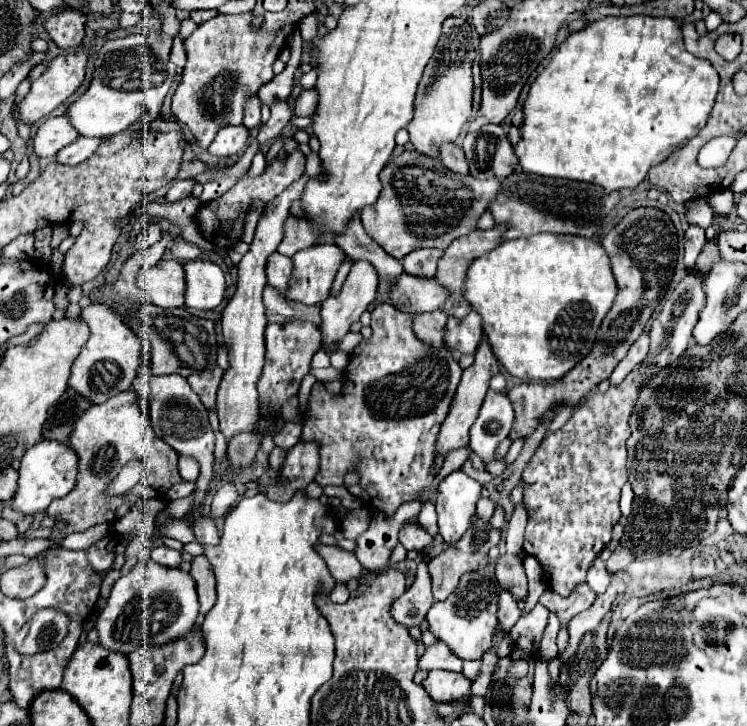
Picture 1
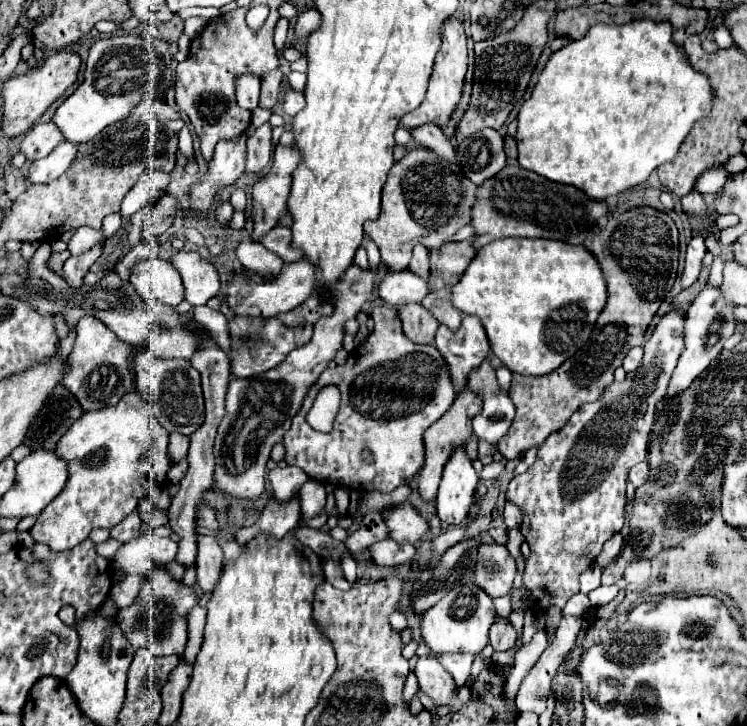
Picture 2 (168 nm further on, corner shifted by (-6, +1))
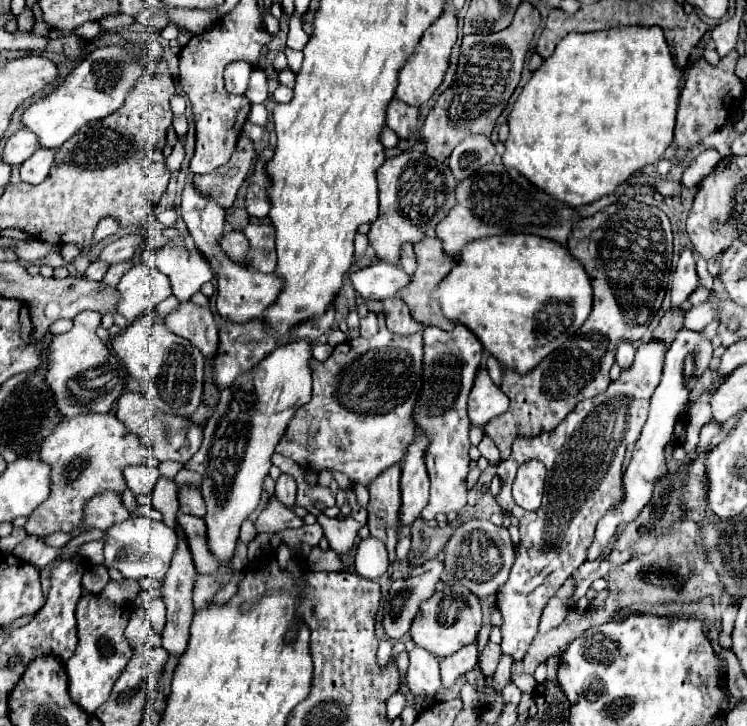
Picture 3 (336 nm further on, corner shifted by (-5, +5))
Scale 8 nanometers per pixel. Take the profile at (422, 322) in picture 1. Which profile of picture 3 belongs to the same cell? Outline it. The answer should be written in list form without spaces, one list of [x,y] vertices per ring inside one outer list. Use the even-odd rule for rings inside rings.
[[[388,296],[382,300],[382,314],[386,316],[388,328],[396,334],[410,334],[410,332],[424,330],[424,326],[418,324],[410,316],[406,304],[402,304],[402,300],[398,296]]]

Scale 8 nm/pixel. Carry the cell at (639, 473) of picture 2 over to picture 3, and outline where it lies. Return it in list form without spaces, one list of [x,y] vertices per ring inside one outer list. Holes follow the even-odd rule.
[[[690,330],[678,332],[674,344],[666,352],[664,374],[662,374],[662,380],[660,380],[656,392],[652,394],[648,420],[640,432],[640,438],[632,450],[632,458],[630,458],[630,462],[624,470],[624,476],[622,476],[622,500],[614,508],[610,508],[598,522],[594,542],[588,548],[588,560],[596,560],[602,554],[604,546],[614,538],[616,527],[622,522],[632,522],[638,518],[640,510],[650,502],[656,482],[667,474],[664,450],[674,434],[676,418],[680,414],[684,414],[688,408],[688,394],[690,394],[692,386],[698,382],[702,372],[708,368],[710,358],[712,358],[712,344],[700,332],[690,332]]]

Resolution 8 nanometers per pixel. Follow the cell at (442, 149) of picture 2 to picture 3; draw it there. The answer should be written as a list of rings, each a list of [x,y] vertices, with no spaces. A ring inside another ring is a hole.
[[[392,98],[386,108],[386,126],[392,128],[398,138],[406,138],[410,130],[416,128],[418,122],[418,110],[398,98]]]

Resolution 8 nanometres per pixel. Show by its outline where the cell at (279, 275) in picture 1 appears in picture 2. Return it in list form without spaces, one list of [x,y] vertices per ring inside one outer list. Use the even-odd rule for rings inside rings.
[[[241,242],[237,246],[237,258],[243,264],[243,268],[247,268],[251,272],[257,272],[265,278],[277,276],[283,268],[283,260],[275,252],[269,252],[263,244]]]

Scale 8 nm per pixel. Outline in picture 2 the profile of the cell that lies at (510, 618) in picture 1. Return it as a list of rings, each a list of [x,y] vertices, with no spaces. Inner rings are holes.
[[[497,618],[495,624],[491,626],[489,640],[491,640],[493,650],[497,650],[497,652],[499,650],[509,650],[511,646],[515,646],[517,630],[515,630],[515,626],[507,618]]]

